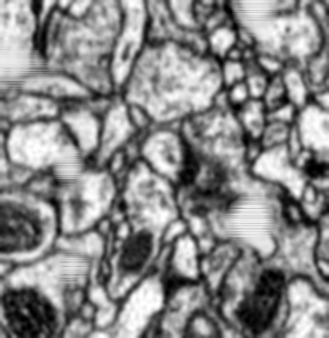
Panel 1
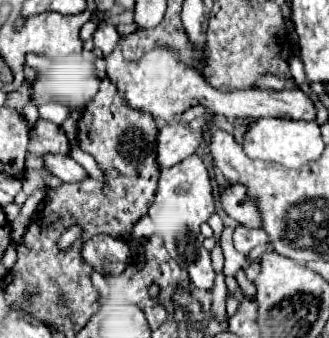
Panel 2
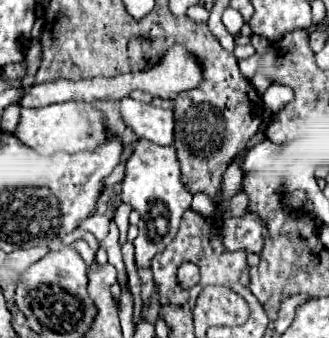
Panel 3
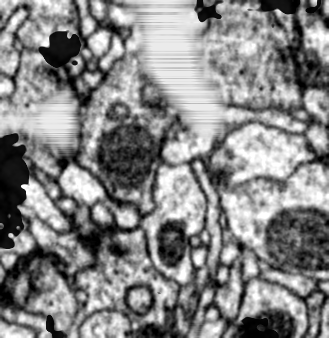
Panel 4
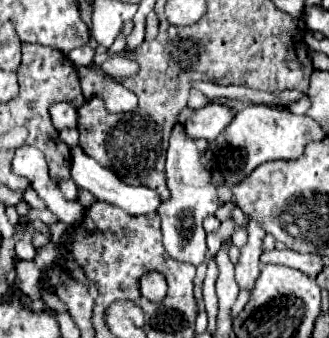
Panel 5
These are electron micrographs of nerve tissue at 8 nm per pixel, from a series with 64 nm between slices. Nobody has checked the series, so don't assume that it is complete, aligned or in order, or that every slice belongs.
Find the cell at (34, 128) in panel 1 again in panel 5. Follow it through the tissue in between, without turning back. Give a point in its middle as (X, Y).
(260, 133)

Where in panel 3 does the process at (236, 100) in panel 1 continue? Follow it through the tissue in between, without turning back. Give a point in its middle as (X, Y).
(248, 67)

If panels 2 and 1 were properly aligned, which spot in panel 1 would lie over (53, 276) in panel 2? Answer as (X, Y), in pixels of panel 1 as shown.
(275, 276)

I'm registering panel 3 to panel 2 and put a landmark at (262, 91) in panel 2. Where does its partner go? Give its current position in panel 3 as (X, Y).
(74, 80)

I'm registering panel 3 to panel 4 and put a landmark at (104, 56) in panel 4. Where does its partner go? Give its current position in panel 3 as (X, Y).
(226, 31)

